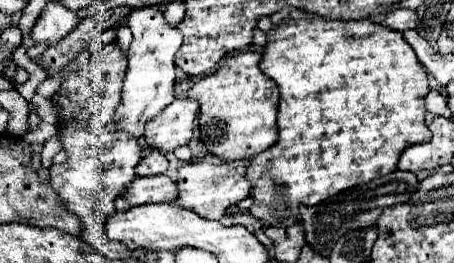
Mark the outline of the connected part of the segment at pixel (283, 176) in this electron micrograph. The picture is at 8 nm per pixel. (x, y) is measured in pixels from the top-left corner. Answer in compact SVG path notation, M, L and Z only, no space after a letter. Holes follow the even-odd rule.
M316 18L316 20L310 20L310 22L308 20L300 20L298 24L282 22L268 36L268 40L270 42L266 44L266 52L264 52L264 58L260 62L260 70L266 76L270 76L278 84L278 88L280 88L278 142L274 146L270 146L268 150L260 152L256 158L252 158L250 164L248 164L248 170L246 170L246 178L252 182L252 194L250 196L254 198L254 204L250 206L250 212L252 212L252 216L256 220L264 220L264 224L268 224L268 226L292 226L296 222L296 214L298 214L300 206L316 206L316 204L324 202L326 198L330 198L332 194L338 194L338 192L348 190L352 186L358 186L358 184L364 184L364 182L370 182L374 178L380 178L384 174L394 172L396 166L398 166L400 154L408 146L422 144L422 142L428 142L432 138L430 130L424 124L424 114L426 114L424 98L430 92L428 76L426 76L424 66L418 62L414 50L402 38L400 32L384 28L384 26L378 26L376 22L370 22L370 20L350 20L350 22L344 22L344 20L322 20L322 18ZM262 176L270 176L274 180L274 184L254 184Z

